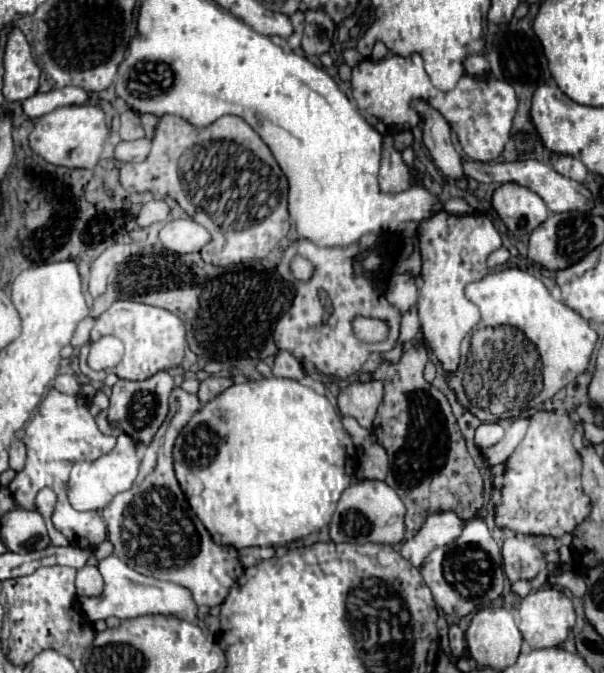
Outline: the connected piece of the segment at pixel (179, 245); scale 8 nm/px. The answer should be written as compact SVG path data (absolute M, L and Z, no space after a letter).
M192 218L172 220L160 230L160 242L164 244L164 248L178 254L198 252L208 240L210 240L208 230L194 222Z

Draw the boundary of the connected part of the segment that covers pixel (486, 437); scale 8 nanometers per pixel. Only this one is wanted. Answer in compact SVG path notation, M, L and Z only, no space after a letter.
M490 422L490 424L480 424L480 428L476 430L476 446L480 450L494 446L496 442L500 442L504 436L504 428L498 422Z

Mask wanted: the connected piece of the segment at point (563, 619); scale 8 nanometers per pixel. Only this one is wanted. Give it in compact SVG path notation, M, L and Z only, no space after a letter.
M554 586L530 592L520 604L520 632L532 648L560 646L568 638L574 624L576 624L576 612L572 600Z

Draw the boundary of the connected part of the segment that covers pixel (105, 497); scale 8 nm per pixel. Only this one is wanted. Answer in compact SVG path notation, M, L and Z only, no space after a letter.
M120 434L114 450L94 462L76 462L70 474L68 498L72 508L76 510L102 510L116 494L130 490L138 474L138 458L136 458L136 442L130 436Z

